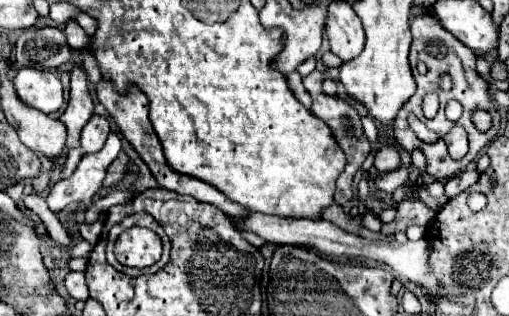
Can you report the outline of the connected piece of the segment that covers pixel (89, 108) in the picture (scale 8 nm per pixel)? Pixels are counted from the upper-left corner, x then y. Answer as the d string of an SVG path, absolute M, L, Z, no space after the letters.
M83 68L71 70L71 94L61 122L67 126L67 148L79 146L79 134L93 116L93 100L87 88L87 72Z

